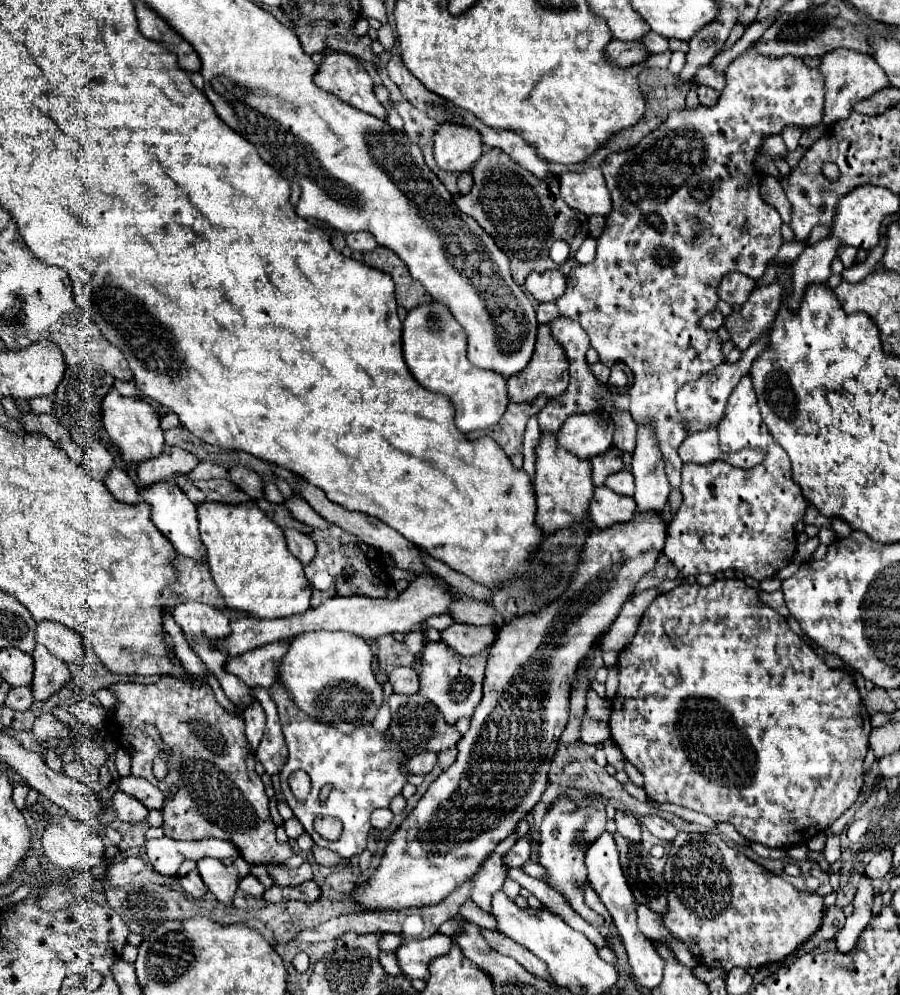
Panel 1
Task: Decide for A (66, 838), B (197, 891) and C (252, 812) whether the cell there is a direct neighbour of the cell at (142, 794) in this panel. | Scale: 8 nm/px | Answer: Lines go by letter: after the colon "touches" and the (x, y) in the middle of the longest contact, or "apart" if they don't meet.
A: apart
B: apart
C: touches (154, 785)

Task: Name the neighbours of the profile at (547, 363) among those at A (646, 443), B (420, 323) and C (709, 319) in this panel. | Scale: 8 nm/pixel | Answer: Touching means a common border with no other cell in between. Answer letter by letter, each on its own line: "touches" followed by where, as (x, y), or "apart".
A: apart
B: touches (507, 390)
C: apart

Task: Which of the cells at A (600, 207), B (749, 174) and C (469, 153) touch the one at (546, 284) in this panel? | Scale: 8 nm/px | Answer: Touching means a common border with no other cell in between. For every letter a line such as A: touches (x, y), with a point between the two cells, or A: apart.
A: apart
B: touches (563, 291)
C: apart

